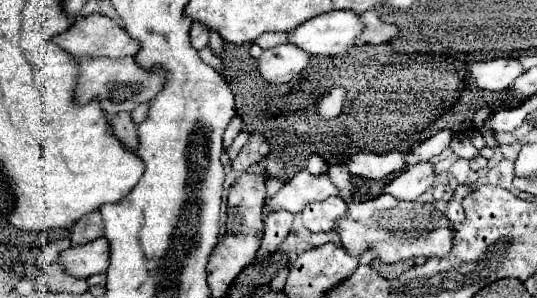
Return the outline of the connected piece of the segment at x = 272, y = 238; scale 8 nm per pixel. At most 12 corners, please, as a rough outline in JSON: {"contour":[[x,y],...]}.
{"contour":[[276,211],[264,219],[256,259],[266,259],[290,233],[294,213]]}

